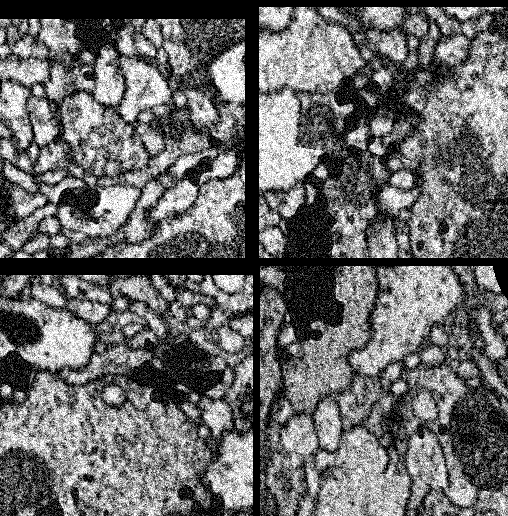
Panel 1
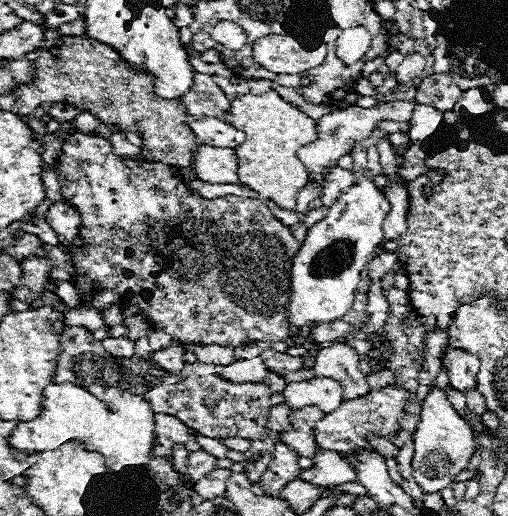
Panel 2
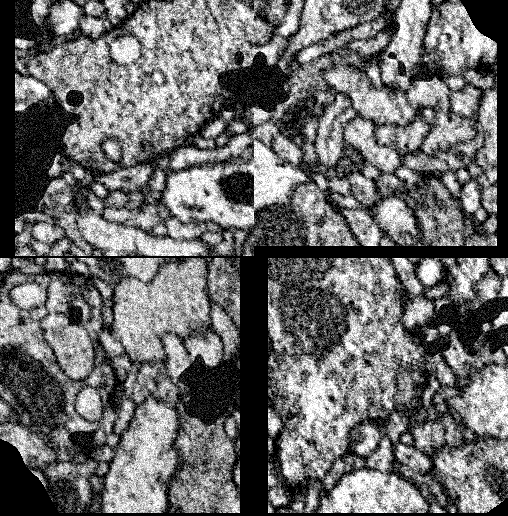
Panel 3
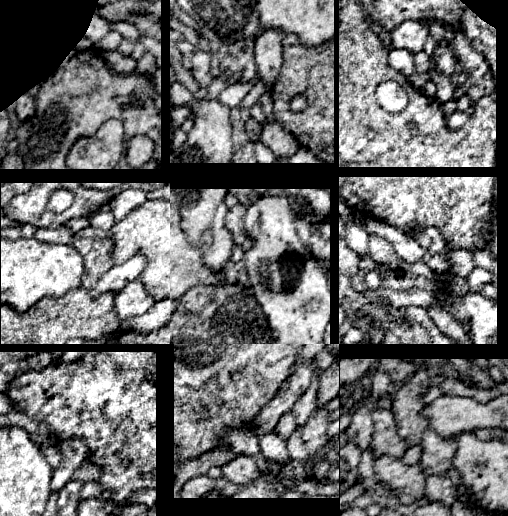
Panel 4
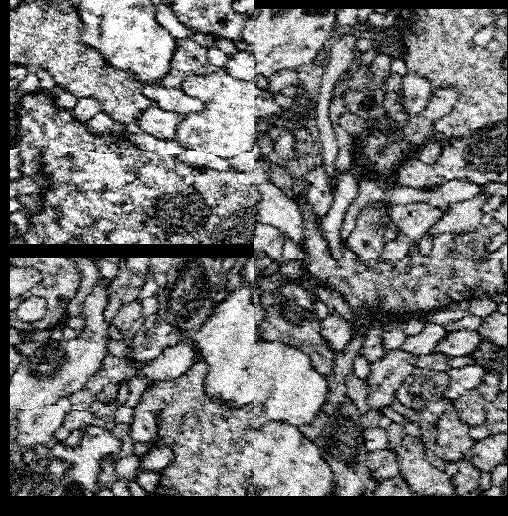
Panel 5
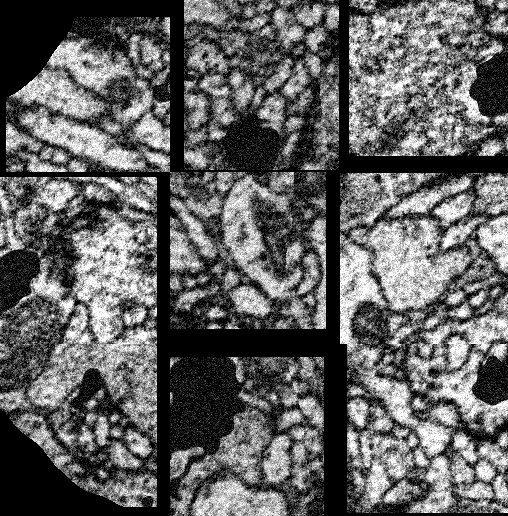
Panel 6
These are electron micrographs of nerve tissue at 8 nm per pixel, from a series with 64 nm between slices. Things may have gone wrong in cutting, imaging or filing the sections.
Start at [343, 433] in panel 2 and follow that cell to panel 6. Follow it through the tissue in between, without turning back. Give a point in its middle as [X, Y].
[195, 103]

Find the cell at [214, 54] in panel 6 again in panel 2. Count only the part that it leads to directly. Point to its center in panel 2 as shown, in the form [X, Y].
[284, 468]

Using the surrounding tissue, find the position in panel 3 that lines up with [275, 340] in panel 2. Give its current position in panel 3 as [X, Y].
[317, 183]

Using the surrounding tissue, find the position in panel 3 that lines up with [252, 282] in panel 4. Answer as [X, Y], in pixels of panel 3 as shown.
[247, 229]

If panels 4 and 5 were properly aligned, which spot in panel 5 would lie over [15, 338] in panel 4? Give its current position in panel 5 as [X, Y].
[68, 54]

